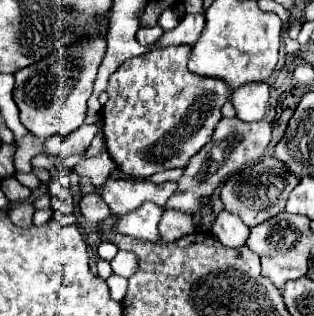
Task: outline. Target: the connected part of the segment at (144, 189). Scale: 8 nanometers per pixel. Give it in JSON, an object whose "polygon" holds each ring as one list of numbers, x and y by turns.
{"polygon":[[87,176,79,178,81,194,99,194,105,204,109,206,113,216,129,214,131,210,139,208,143,202,155,202,159,206,165,204,165,200,175,192,175,182,163,182,153,184,145,178,113,178,109,176,101,186,93,186]]}

